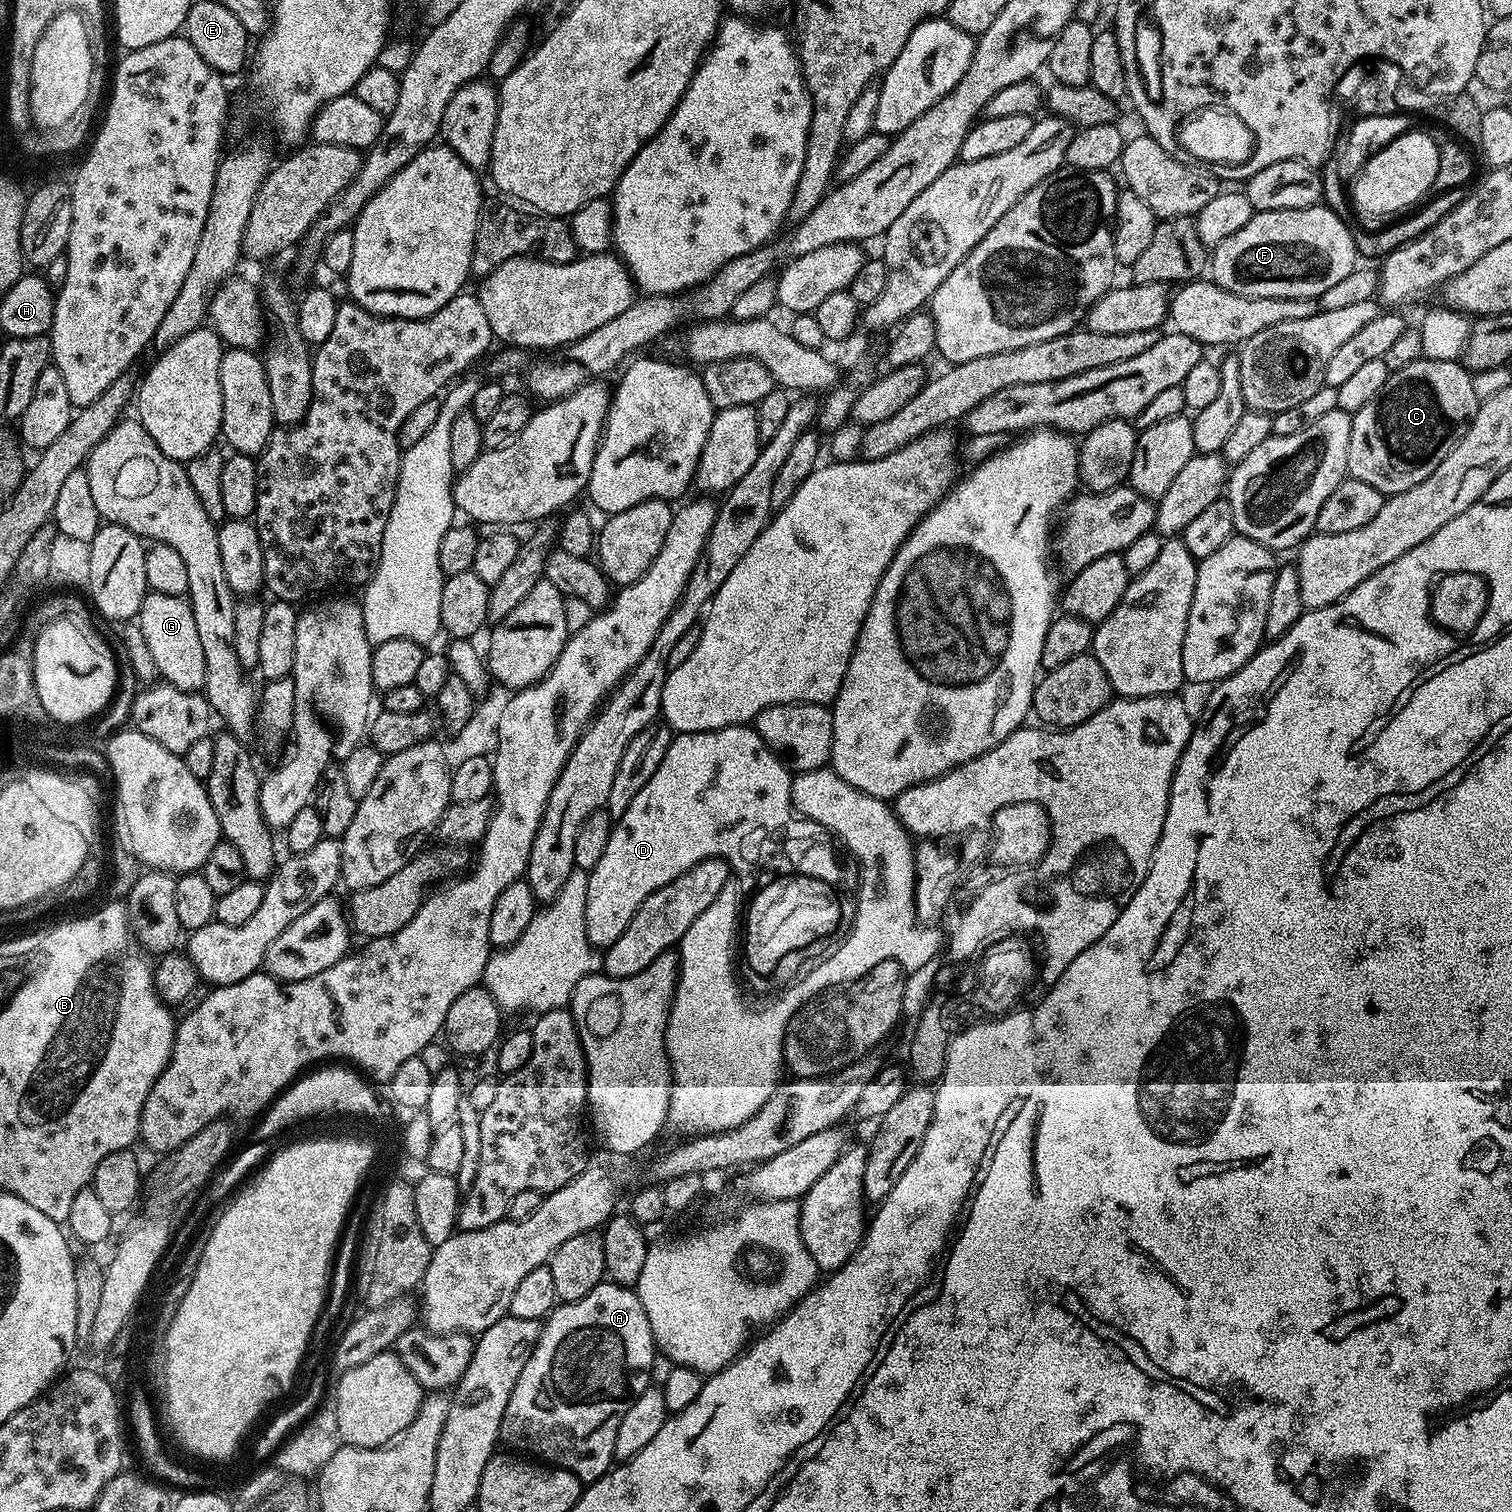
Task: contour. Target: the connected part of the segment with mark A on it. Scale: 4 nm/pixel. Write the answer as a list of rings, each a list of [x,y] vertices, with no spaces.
[[[601,1282],[598,1286],[594,1286],[594,1290],[590,1290],[590,1294],[586,1294],[586,1298],[557,1303],[543,1321],[538,1342],[534,1346],[522,1374],[518,1374],[518,1383],[514,1386],[514,1394],[510,1394],[510,1402],[506,1402],[506,1414],[502,1418],[500,1427],[500,1440],[503,1443],[508,1443],[512,1447],[509,1449],[515,1450],[517,1453],[539,1458],[558,1468],[570,1469],[585,1485],[600,1480],[608,1475],[614,1464],[614,1438],[618,1434],[618,1425],[622,1423],[620,1416],[626,1414],[626,1410],[630,1410],[634,1398],[638,1398],[638,1394],[642,1394],[642,1390],[649,1388],[648,1375],[652,1372],[652,1363],[655,1360],[658,1360],[658,1349],[650,1330],[650,1318],[646,1318],[646,1310],[642,1306],[638,1294],[631,1287]]]

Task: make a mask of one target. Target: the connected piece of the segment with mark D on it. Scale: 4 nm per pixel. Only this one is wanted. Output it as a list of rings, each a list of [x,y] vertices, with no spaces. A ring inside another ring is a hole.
[[[732,724],[729,728],[719,728],[713,732],[681,732],[673,735],[670,746],[666,750],[666,758],[662,758],[662,762],[658,762],[658,770],[654,770],[650,782],[646,782],[646,786],[642,786],[642,790],[638,790],[634,802],[630,802],[630,806],[626,806],[626,814],[615,817],[610,842],[606,842],[606,854],[602,854],[598,866],[594,866],[588,873],[586,938],[592,943],[593,948],[607,950],[614,942],[618,942],[622,930],[626,930],[630,918],[634,918],[634,914],[640,909],[642,902],[646,902],[646,898],[650,898],[650,894],[654,894],[654,890],[662,890],[662,886],[674,882],[674,878],[678,878],[682,874],[686,874],[686,870],[698,866],[698,862],[715,856],[719,860],[740,860],[740,844],[744,844],[744,840],[748,840],[748,836],[764,836],[764,832],[772,832],[772,828],[776,828],[776,824],[780,824],[780,820],[784,820],[784,816],[788,816],[788,809],[792,807],[792,777],[793,773],[788,765],[776,755],[774,750],[770,750],[770,746],[766,746],[764,739],[756,733],[755,727],[748,724]]]

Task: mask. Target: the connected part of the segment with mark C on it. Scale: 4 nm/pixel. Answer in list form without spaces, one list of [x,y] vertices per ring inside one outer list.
[[[1421,358],[1418,362],[1410,362],[1410,366],[1402,366],[1397,372],[1389,372],[1382,390],[1378,390],[1375,398],[1366,402],[1366,406],[1362,406],[1352,416],[1348,476],[1358,482],[1366,482],[1366,486],[1374,486],[1374,490],[1384,493],[1385,497],[1396,496],[1400,492],[1410,490],[1410,486],[1418,486],[1418,482],[1430,478],[1430,474],[1434,474],[1434,470],[1438,470],[1438,466],[1444,461],[1446,454],[1450,454],[1450,450],[1454,450],[1456,443],[1464,437],[1466,430],[1472,425],[1472,419],[1476,416],[1478,397],[1474,390],[1472,377],[1473,373],[1469,372],[1460,360],[1426,360]]]

